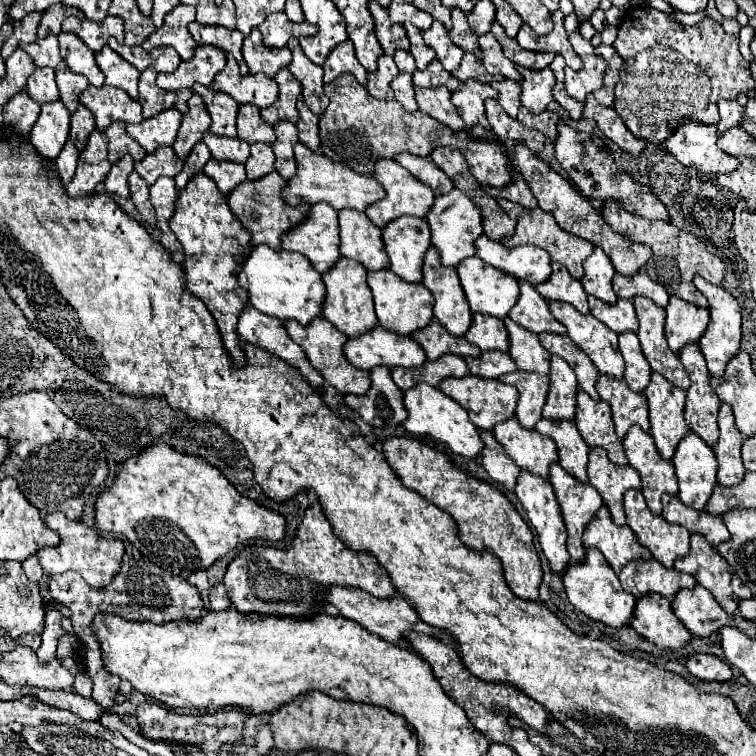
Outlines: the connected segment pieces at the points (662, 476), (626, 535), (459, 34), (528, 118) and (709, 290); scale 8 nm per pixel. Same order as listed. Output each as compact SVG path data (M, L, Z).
M632 426L624 438L624 450L630 460L630 466L642 478L642 494L648 508L654 514L662 514L662 494L676 494L676 474L672 462L664 460L650 434L644 434L640 426Z
M602 506L596 518L588 524L584 532L584 548L598 548L612 570L620 570L632 560L652 560L652 554L638 544L636 534L628 526L616 526L606 506Z
M458 8L452 10L452 30L450 30L450 40L460 46L464 52L472 52L480 60L480 46L478 46L478 36L468 28L466 14Z
M520 108L516 120L518 120L520 124L526 124L528 128L534 128L534 130L544 132L544 134L546 134L548 138L552 138L552 140L558 136L556 126L558 126L560 118L558 118L558 114L554 114L554 112L548 112L548 110L546 110L546 112L542 112L542 114L532 114L532 112L528 112L526 108Z
M700 276L694 278L694 286L708 298L708 304L710 304L710 324L704 336L700 338L700 350L706 356L710 374L714 378L720 378L724 374L728 360L732 360L732 356L740 352L740 306L736 298L730 296L722 286L714 286Z

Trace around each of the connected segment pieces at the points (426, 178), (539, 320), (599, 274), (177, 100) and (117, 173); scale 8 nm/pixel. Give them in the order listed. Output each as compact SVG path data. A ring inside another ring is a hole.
M400 154L400 156L396 156L396 162L402 168L406 168L412 176L416 176L424 184L428 184L436 192L436 196L446 194L448 190L454 188L452 180L432 160L428 160L428 158L412 156L412 154Z
M520 282L520 298L516 306L508 314L516 324L524 326L526 330L540 334L540 332L554 332L566 334L564 324L560 324L548 310L548 302L536 292L536 288L528 282Z
M594 248L592 256L584 262L584 278L580 280L586 294L600 298L606 304L614 304L618 298L612 290L612 276L614 268L610 264L610 258L606 256L604 250Z
M146 68L140 74L140 98L142 114L144 118L152 118L162 110L174 108L180 112L186 112L186 100L192 96L192 90L180 90L180 92L164 92L156 86L156 70Z
M124 156L120 158L116 164L112 164L110 174L104 180L104 188L110 194L118 194L122 198L130 196L130 188L128 188L128 174L134 170L134 160L132 156Z

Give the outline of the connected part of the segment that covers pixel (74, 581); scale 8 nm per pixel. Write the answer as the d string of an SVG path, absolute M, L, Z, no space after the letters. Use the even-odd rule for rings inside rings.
M130 556L128 560L124 560L122 570L118 576L114 576L112 584L108 584L104 588L92 588L76 572L64 572L64 574L56 574L56 576L48 578L48 588L50 588L52 596L60 604L64 604L66 608L72 610L70 620L74 626L74 634L82 640L82 644L86 648L86 654L82 656L82 664L94 682L92 700L96 700L102 708L114 706L120 678L102 668L100 646L90 628L96 614L112 612L112 614L122 616L124 620L144 620L144 622L154 622L154 624L166 624L172 620L204 616L204 602L200 598L200 592L196 590L196 586L186 582L182 576L172 576L170 572L164 572L164 568L156 568L156 564L152 564L146 556L140 556L140 558ZM122 570L124 570L124 574L122 574Z

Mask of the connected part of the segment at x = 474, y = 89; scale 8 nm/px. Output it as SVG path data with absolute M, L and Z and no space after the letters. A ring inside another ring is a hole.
M466 80L462 90L452 92L452 104L456 106L468 128L484 126L488 128L488 132L492 132L492 126L488 124L484 114L486 98L496 98L496 90L490 84L482 84L478 80Z

